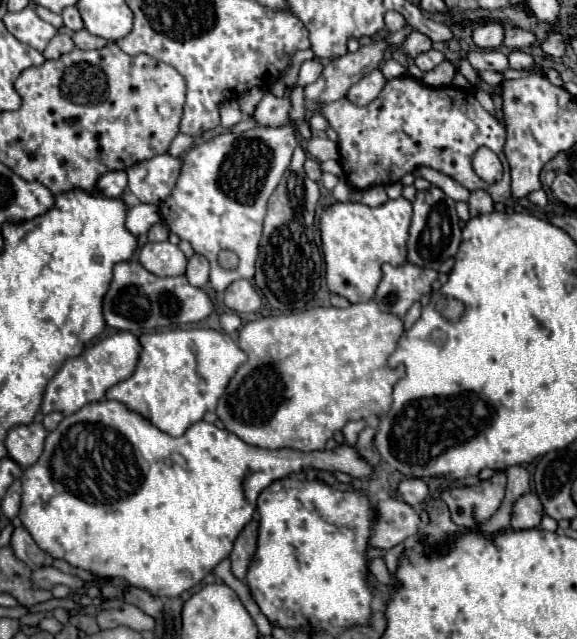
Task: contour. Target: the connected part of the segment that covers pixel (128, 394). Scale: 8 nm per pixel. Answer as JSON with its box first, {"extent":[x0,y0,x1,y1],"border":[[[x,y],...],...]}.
{"extent":[106,328,246,436],"border":[[[174,328],[168,332],[142,334],[138,340],[142,350],[134,374],[112,386],[106,398],[122,402],[128,410],[138,412],[170,436],[184,434],[188,426],[202,420],[206,412],[212,412],[238,366],[246,362],[246,354],[238,344],[220,330]]]}

